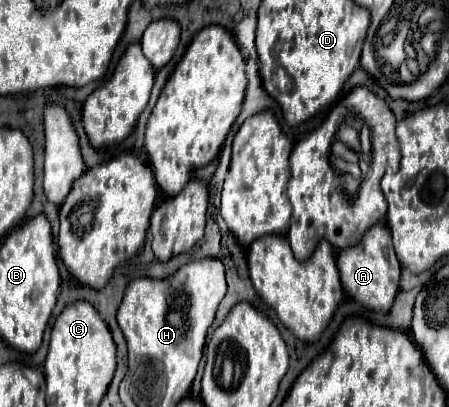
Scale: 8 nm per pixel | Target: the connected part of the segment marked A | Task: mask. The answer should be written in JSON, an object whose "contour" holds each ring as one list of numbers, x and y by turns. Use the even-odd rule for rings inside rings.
{"contour":[[385,222,371,226,371,232,367,232,367,236,363,236,363,240,357,246,341,250,337,264,339,264,343,288,349,298,353,298,355,302,359,302,371,310,379,310,383,314,387,314,391,310,393,300,399,292,401,264,395,256,393,242,391,242,391,230,387,228]]}

